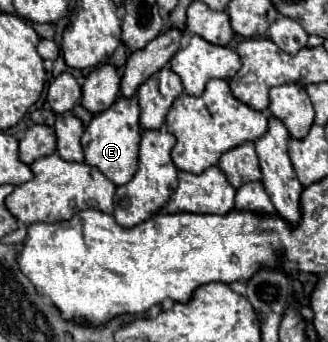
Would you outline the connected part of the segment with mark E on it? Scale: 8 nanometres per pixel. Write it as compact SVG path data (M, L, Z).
M118 97L112 107L92 117L90 125L86 127L82 135L82 147L84 147L84 163L96 167L106 179L110 179L116 187L128 183L138 167L138 143L142 129L138 125L140 117L140 105L136 97Z

